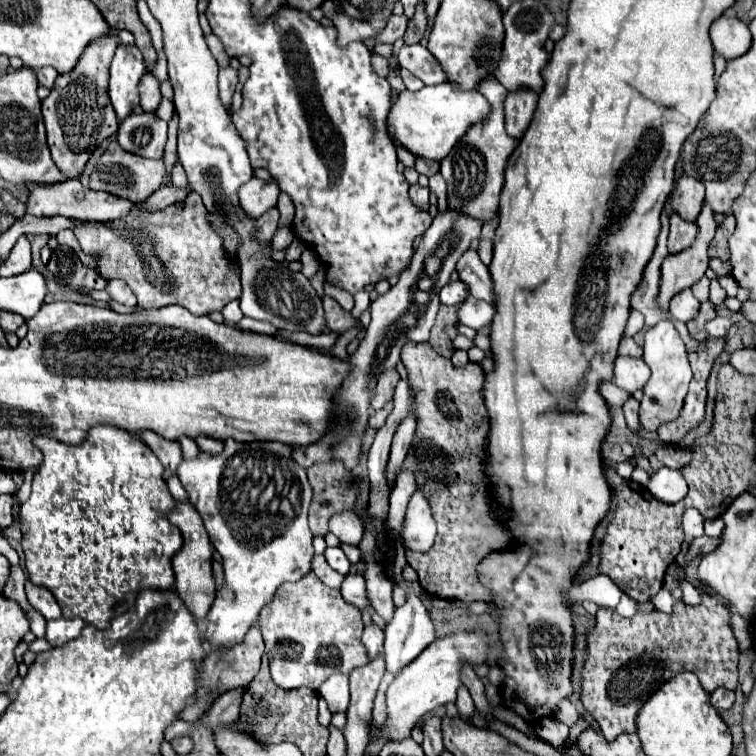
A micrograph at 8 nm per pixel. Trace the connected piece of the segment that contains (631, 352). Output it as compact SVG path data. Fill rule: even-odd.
M623 339L619 345L619 355L629 355L629 357L643 357L643 349L633 341L633 339Z

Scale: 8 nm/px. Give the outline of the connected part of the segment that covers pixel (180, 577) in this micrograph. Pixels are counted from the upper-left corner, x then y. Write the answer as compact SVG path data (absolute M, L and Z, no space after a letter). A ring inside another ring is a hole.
M175 501L175 507L169 513L169 521L181 531L183 535L183 549L177 551L173 557L173 571L175 571L175 591L177 595L185 601L189 611L197 617L203 619L207 611L211 609L215 601L215 579L211 573L211 557L213 557L213 545L209 541L209 535L203 527L203 519L197 513L197 509L187 503L187 501Z

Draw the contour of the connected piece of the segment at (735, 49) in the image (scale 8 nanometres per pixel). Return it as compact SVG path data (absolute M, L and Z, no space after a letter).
M721 15L713 25L711 25L711 43L715 53L719 53L725 59L735 59L747 53L751 47L751 33L749 27L739 21L737 17Z

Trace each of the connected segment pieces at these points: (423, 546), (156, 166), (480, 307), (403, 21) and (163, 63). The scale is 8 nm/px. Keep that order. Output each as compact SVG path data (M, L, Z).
M415 491L409 501L401 539L405 549L415 549L415 551L427 551L433 545L435 521L431 517L427 499L419 491Z
M111 141L109 149L103 153L103 157L99 159L97 167L91 173L89 187L113 193L115 197L127 197L127 201L133 201L133 203L143 203L149 195L153 195L153 191L157 191L163 185L165 177L169 177L169 173L167 173L163 157L161 159L137 157L137 155L121 149L121 145L117 145L117 141Z
M467 297L463 301L463 305L459 307L459 313L457 313L459 323L463 323L467 327L473 327L475 331L491 325L493 317L495 317L495 307L489 305L487 301L475 299L475 297Z
M391 15L389 21L387 21L387 27L381 31L381 35L379 35L377 39L379 39L379 43L389 43L389 45L393 45L397 39L403 37L405 29L407 29L407 17L405 17L405 15L401 15L401 17Z
M159 51L157 63L155 63L155 67L151 69L151 73L153 73L159 81L165 81L165 79L167 79L167 57L165 57L163 51Z

